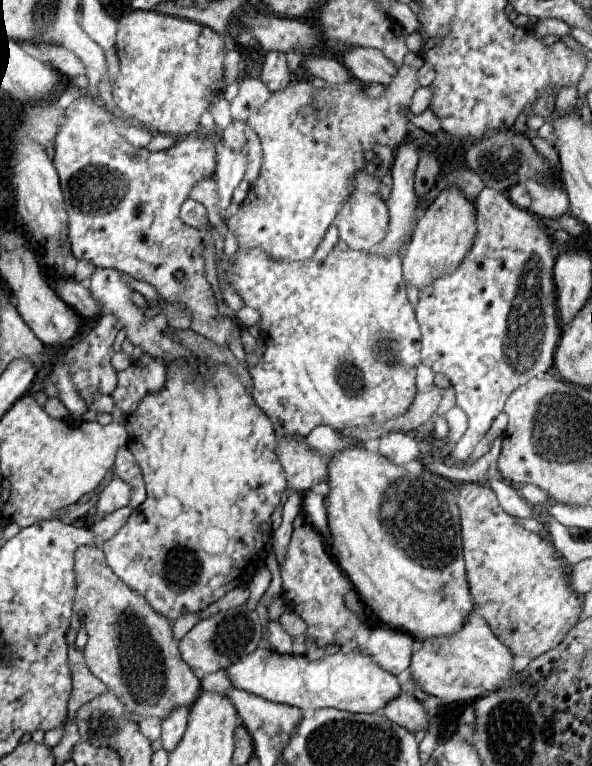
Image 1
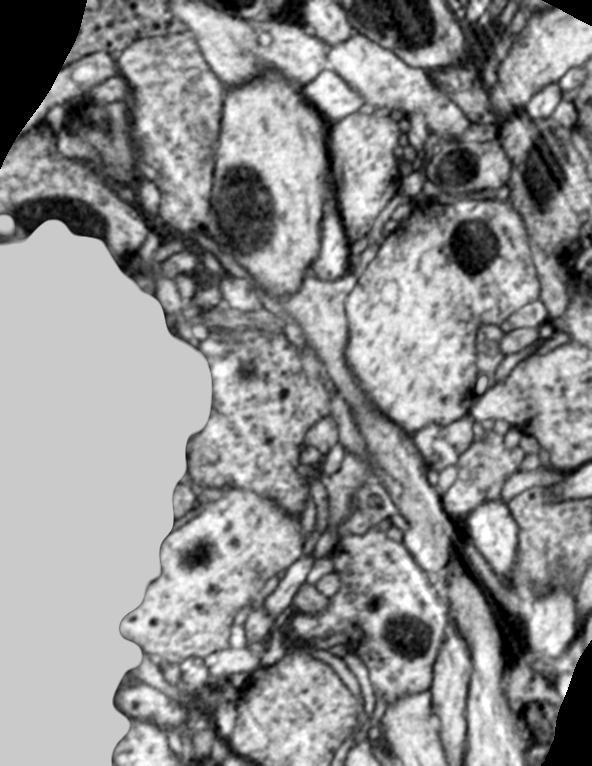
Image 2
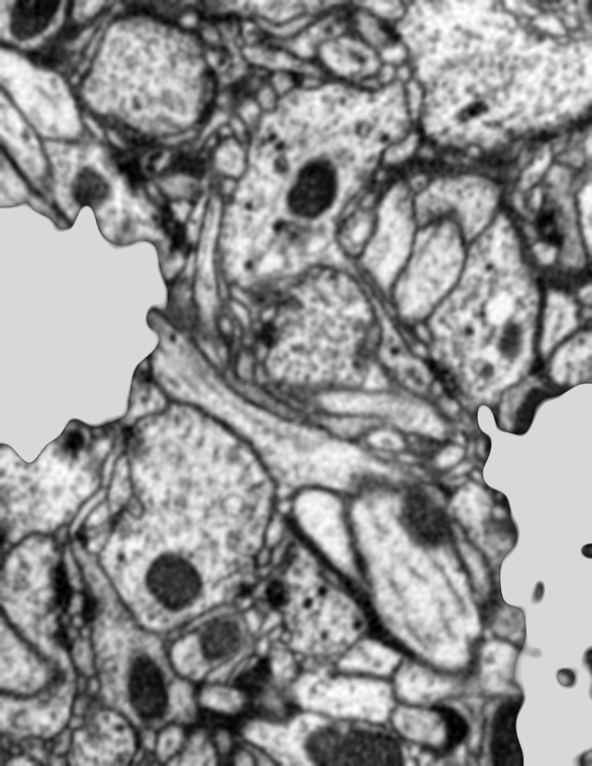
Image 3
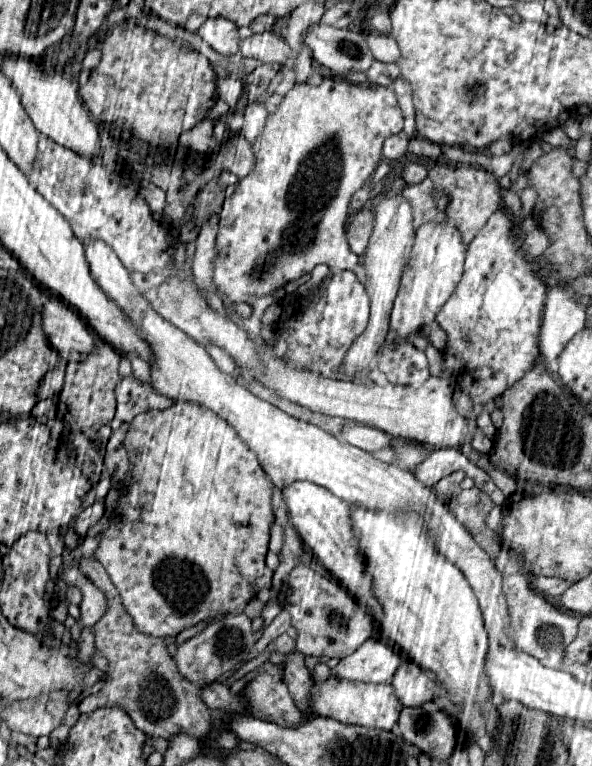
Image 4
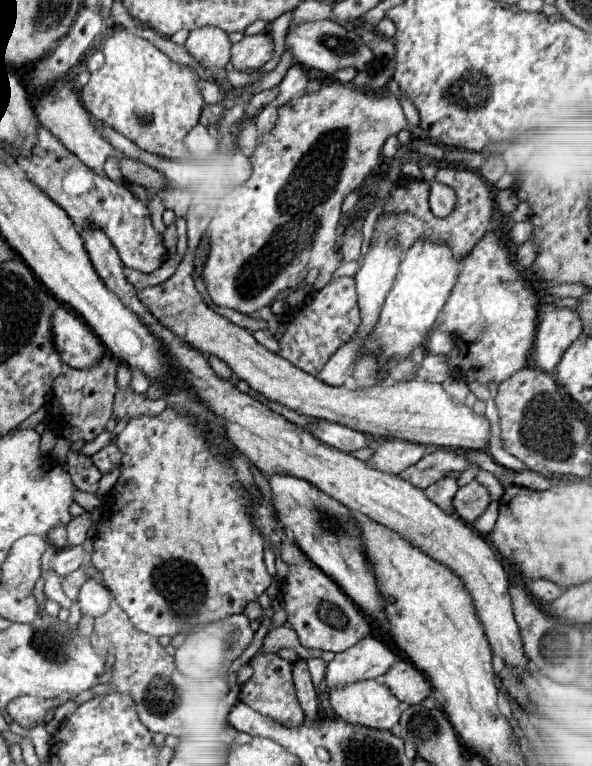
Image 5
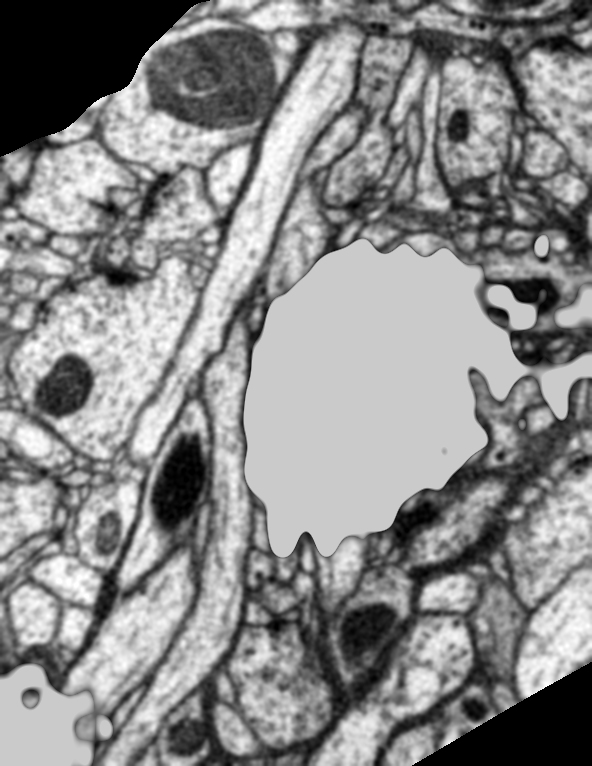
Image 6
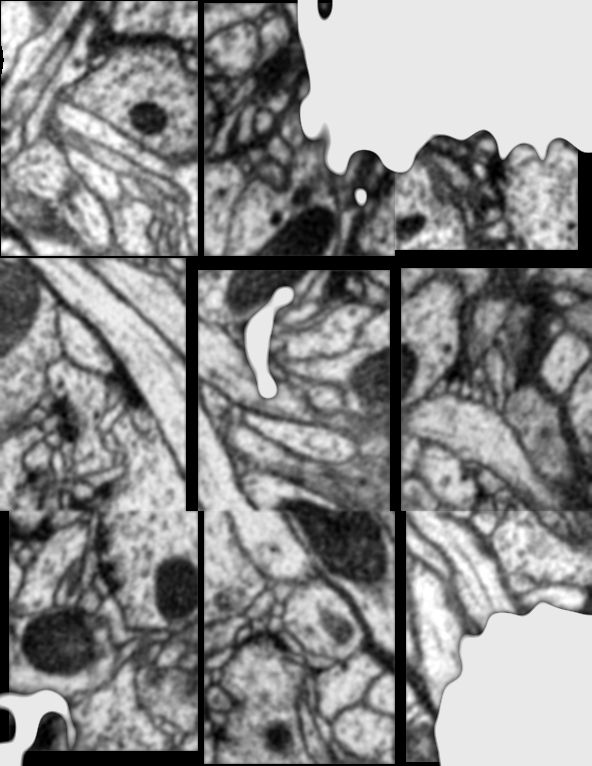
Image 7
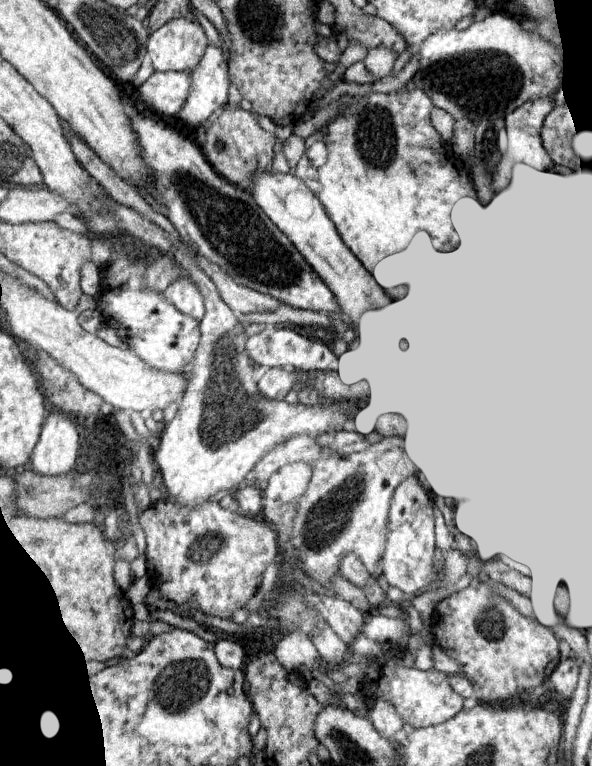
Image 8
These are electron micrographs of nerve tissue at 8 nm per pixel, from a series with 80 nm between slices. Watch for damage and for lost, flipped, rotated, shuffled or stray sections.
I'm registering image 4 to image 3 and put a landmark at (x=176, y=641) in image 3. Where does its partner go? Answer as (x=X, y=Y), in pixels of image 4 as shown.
(x=183, y=641)

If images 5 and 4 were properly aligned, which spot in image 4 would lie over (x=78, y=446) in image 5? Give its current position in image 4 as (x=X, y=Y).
(x=83, y=440)

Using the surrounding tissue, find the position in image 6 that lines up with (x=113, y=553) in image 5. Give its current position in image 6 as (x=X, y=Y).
(x=70, y=308)

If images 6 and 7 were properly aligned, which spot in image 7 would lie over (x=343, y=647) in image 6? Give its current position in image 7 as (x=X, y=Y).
(x=550, y=472)

